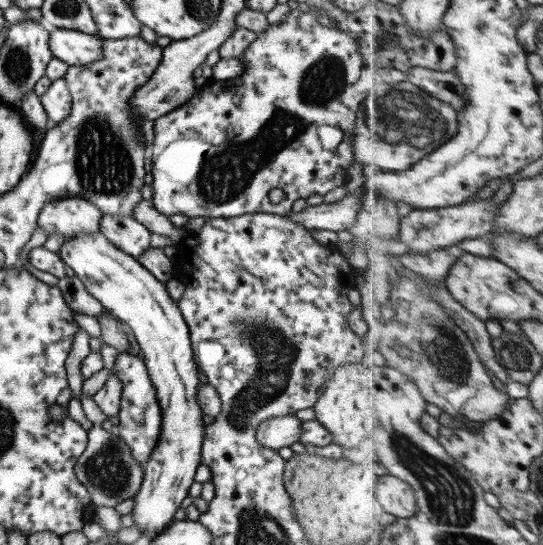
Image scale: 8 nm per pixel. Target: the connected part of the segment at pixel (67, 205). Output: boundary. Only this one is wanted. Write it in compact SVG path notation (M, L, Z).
M61 197L42 204L36 227L48 235L58 232L64 240L99 231L102 212L81 197Z

